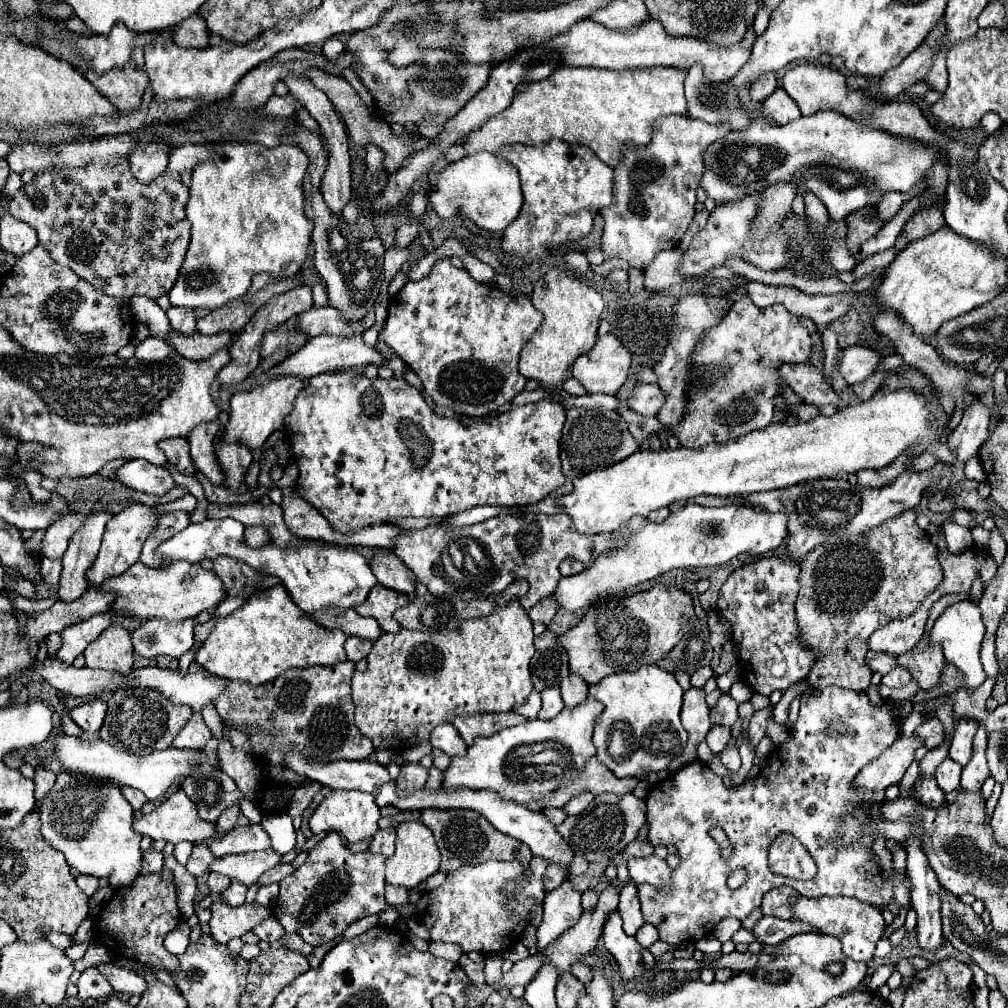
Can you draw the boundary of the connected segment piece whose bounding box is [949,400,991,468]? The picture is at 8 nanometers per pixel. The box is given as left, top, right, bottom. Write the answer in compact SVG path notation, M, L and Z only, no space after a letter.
M975 400L971 406L967 406L961 422L949 434L949 446L957 452L957 462L953 468L961 468L969 458L977 456L981 444L989 436L989 420L991 412L981 400Z

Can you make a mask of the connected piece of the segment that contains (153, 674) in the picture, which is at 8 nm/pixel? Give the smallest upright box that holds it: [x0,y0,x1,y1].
[133,666,227,712]

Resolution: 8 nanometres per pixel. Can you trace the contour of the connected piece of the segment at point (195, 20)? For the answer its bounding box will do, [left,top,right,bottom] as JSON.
[173,14,209,48]

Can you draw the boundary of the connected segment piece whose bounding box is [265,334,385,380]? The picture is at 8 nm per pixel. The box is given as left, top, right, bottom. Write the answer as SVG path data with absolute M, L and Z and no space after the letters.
M361 334L355 336L321 336L321 338L309 338L307 344L303 344L303 348L299 352L295 352L293 356L289 356L285 362L281 362L281 366L275 366L273 370L269 370L265 374L265 378L271 376L279 376L279 374L291 374L291 376L301 376L301 378L313 378L317 374L323 372L335 372L335 370L347 370L347 368L361 368L361 366L385 366L385 356L373 348L367 346L361 338Z

